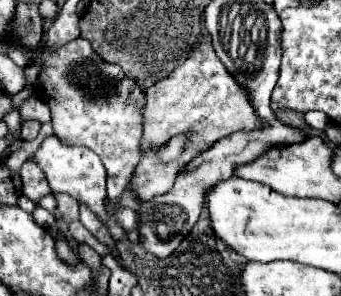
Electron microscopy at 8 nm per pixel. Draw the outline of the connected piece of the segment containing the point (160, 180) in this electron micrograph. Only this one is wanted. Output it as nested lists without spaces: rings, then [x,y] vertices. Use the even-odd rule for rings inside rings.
[[[209,34],[203,36],[203,40],[193,48],[189,58],[181,66],[177,66],[167,78],[157,80],[151,88],[147,88],[147,104],[143,108],[143,116],[145,116],[145,134],[141,142],[143,158],[131,182],[133,192],[141,200],[151,200],[157,194],[169,192],[177,172],[191,158],[195,158],[205,148],[215,144],[219,138],[225,138],[241,130],[263,128],[263,120],[259,120],[259,116],[253,112],[253,104],[249,104],[249,92],[245,92],[245,88],[241,88],[241,84],[233,80],[231,72],[221,64],[221,60],[217,60]],[[177,134],[187,136],[185,152],[179,160],[163,164],[161,160],[157,160],[155,150]]]

